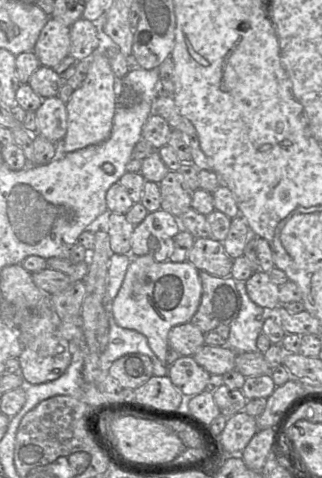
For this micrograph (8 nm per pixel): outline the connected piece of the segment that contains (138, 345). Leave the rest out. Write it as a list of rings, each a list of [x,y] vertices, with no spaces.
[[[112,312],[106,313],[109,325],[108,345],[100,354],[103,366],[110,366],[122,356],[140,353],[148,356],[153,363],[154,376],[168,376],[168,367],[162,363],[150,348],[148,341],[141,333],[118,326]]]

